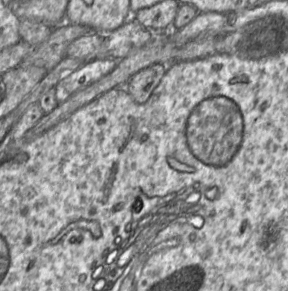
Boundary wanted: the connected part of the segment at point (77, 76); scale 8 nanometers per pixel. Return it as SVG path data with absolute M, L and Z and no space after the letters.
M111 57L98 58L84 63L78 69L67 74L55 86L58 104L63 103L75 92L112 72L117 62L117 60Z

